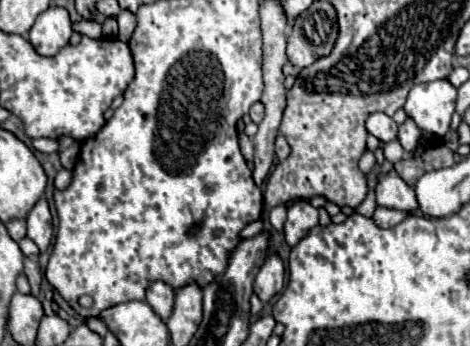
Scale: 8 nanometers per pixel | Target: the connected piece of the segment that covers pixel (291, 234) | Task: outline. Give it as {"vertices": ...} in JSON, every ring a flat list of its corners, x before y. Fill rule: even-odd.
{"vertices":[[306,200,296,202,292,208,288,208,288,220,284,224,286,242,290,246,296,246,316,224,318,224,318,210]]}

